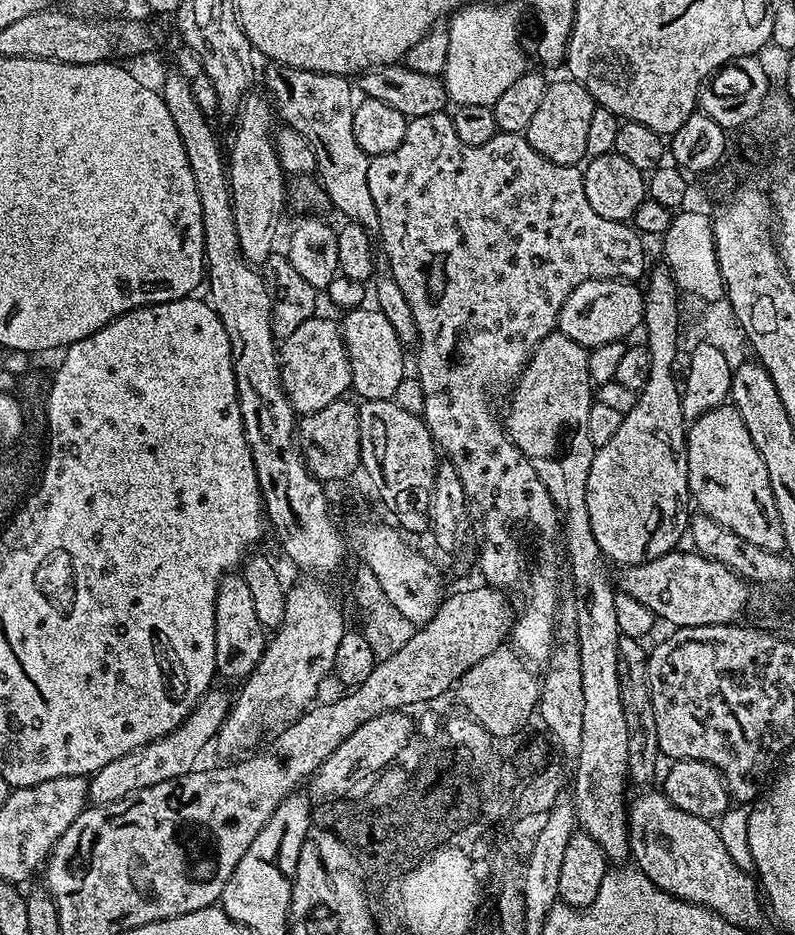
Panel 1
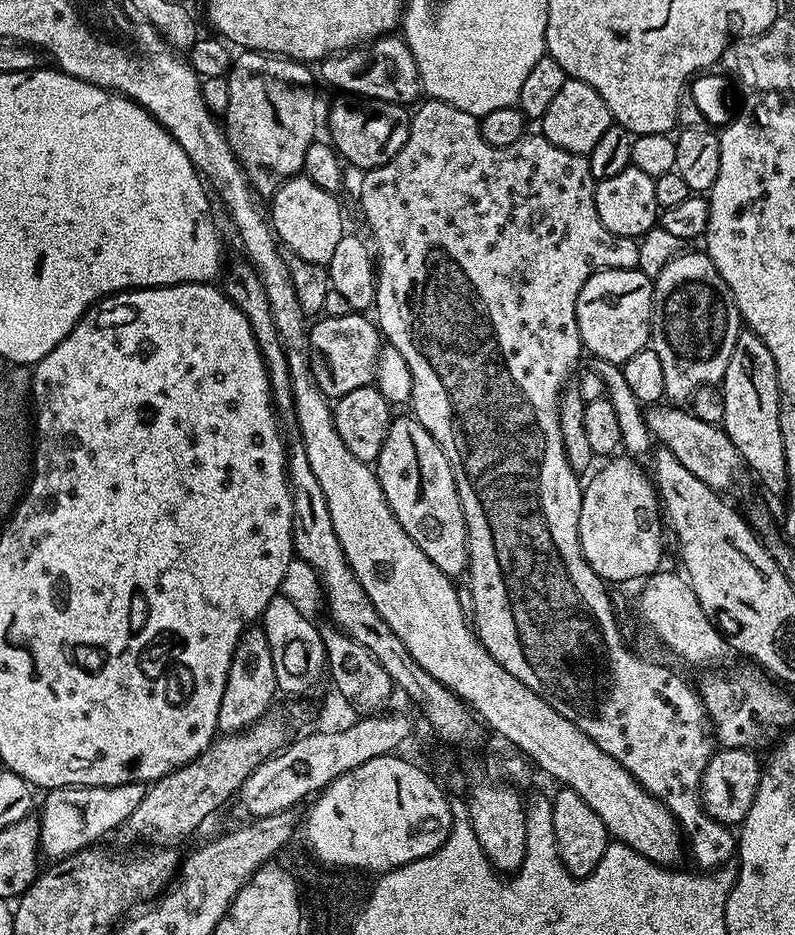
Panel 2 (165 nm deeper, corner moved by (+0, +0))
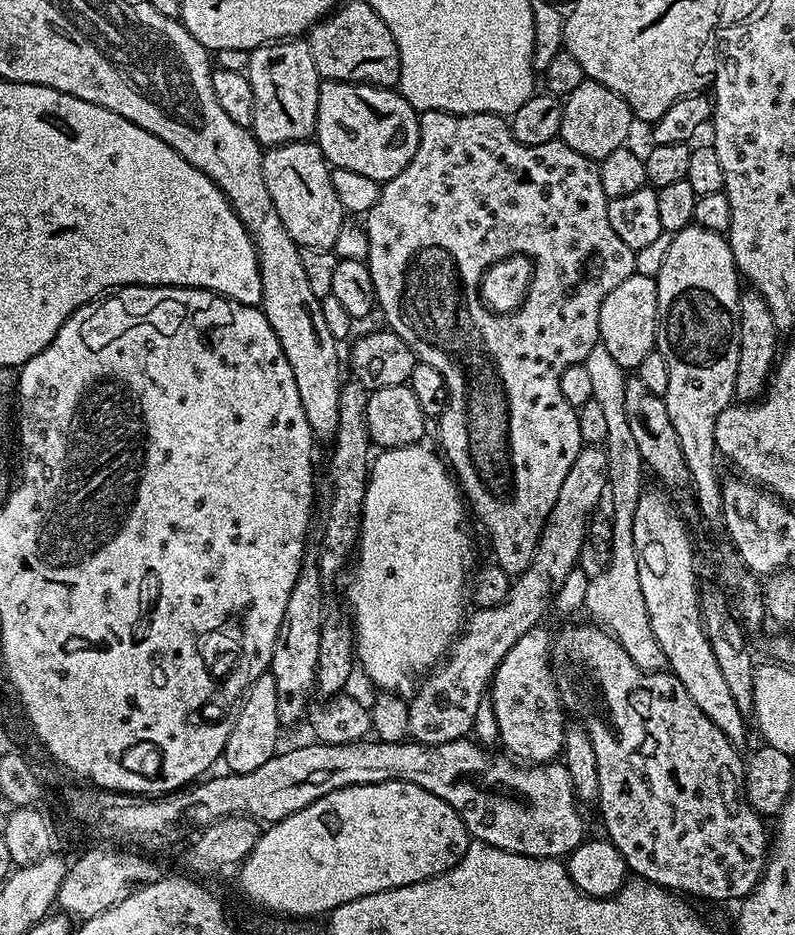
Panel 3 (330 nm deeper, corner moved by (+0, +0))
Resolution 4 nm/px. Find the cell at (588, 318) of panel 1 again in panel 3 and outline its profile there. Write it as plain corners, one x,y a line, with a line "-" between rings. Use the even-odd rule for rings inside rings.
632,275
626,282
618,282
602,302
599,343
610,350
614,362
626,370
635,370
656,348
656,319
658,318
658,290
651,276

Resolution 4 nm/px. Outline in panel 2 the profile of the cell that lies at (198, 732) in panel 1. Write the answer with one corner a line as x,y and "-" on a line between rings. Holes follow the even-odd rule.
123,784
122,786
102,786
101,788
54,788
47,793
44,809
39,809
40,823
39,851
49,861
55,862
83,848
91,848
103,838
107,832
119,829
138,810
138,802
142,802
145,785

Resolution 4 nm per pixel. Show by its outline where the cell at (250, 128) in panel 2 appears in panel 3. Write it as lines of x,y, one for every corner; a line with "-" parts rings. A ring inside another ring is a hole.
289,38
271,44
262,44
253,48
248,54
248,71
250,90
254,90
254,118
250,129
260,146
289,144
295,140
307,140
315,133
318,118
318,94
322,77
314,66
312,46
307,39

